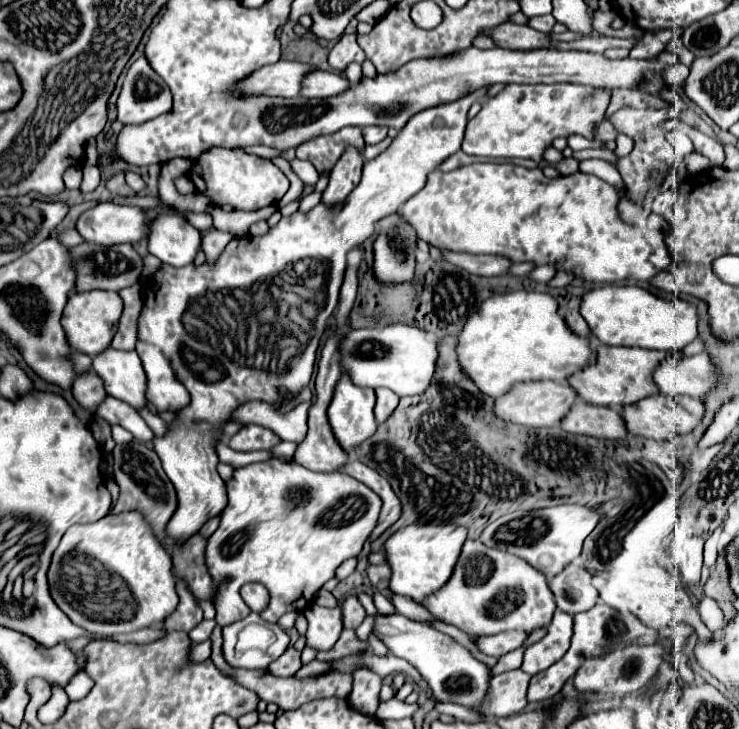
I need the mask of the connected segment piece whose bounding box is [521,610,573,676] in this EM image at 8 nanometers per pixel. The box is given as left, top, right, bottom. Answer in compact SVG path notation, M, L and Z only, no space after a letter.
M557 610L547 628L547 634L533 646L525 648L521 670L533 676L553 666L569 650L571 634L573 634L573 616Z

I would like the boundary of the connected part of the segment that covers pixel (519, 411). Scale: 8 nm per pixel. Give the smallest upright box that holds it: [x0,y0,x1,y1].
[495,380,577,428]

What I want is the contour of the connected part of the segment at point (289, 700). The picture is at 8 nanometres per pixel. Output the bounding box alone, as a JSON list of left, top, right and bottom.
[211,626,351,710]

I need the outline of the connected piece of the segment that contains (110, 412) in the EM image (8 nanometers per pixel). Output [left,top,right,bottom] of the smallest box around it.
[95,396,155,442]

